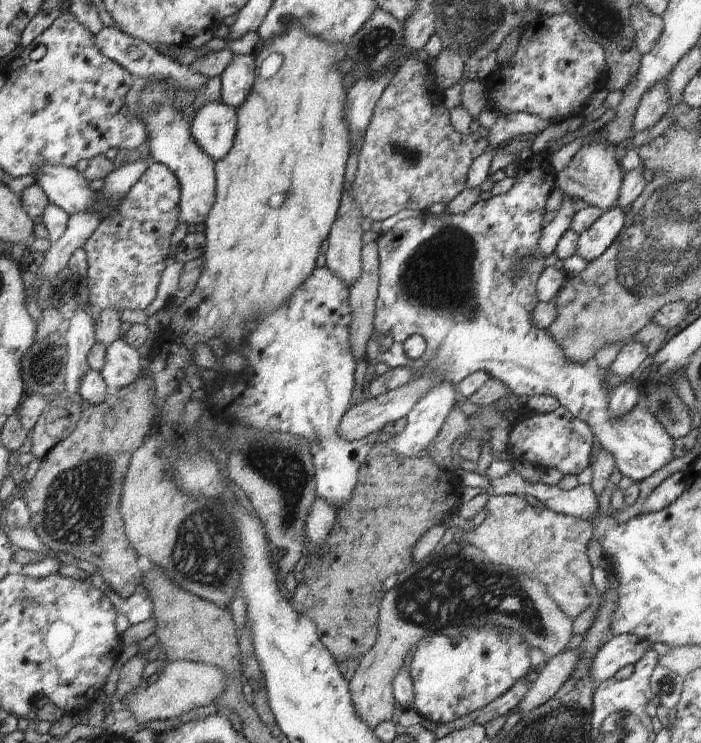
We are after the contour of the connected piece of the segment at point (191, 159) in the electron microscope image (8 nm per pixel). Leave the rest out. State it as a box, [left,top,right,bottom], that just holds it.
[138,103,216,225]

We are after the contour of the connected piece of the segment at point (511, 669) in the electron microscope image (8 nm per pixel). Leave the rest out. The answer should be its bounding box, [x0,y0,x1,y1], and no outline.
[410,628,531,723]

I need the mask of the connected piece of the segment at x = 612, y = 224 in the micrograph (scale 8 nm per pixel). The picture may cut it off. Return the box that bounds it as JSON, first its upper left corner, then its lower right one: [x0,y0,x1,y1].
[576,207,626,262]

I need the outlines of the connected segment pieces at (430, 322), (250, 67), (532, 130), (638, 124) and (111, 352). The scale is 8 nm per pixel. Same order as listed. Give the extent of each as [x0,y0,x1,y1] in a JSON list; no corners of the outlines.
[[367,151,674,483],[221,55,258,109],[487,113,551,150],[632,80,671,133],[100,338,144,390]]

